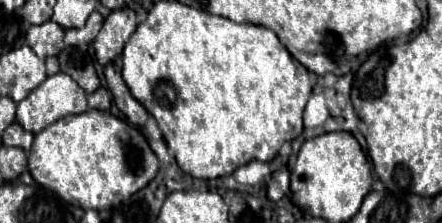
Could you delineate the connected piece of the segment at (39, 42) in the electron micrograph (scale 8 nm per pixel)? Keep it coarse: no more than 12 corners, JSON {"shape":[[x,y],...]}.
{"shape":[[55,21],[27,31],[29,47],[47,59],[63,49],[63,27]]}

